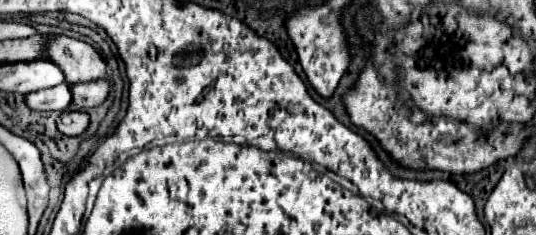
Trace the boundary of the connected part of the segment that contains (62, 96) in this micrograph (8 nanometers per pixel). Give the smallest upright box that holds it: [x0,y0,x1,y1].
[27,84,71,110]

